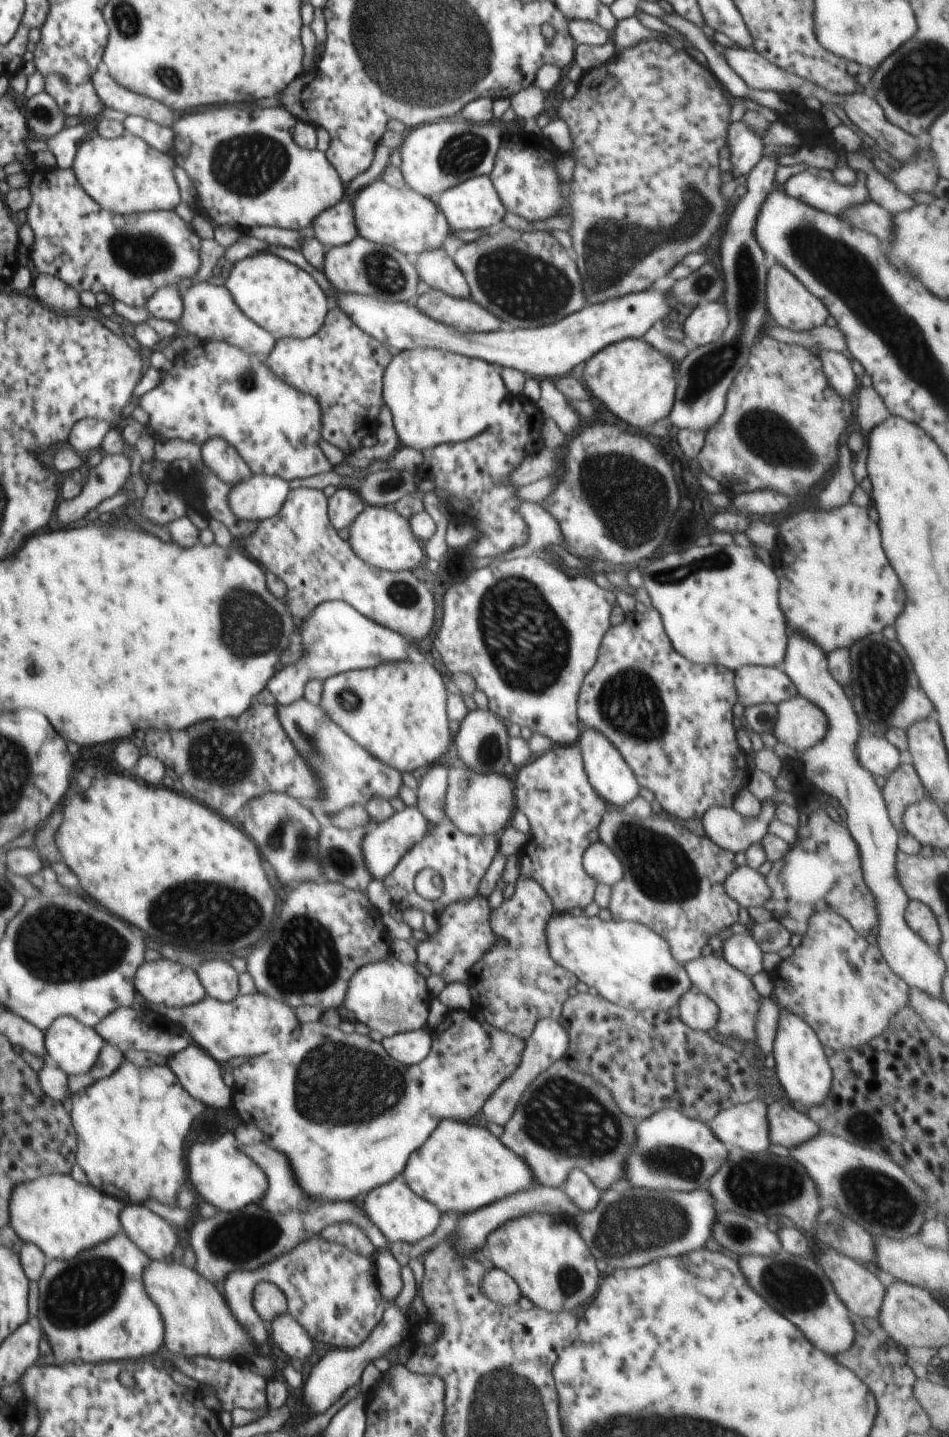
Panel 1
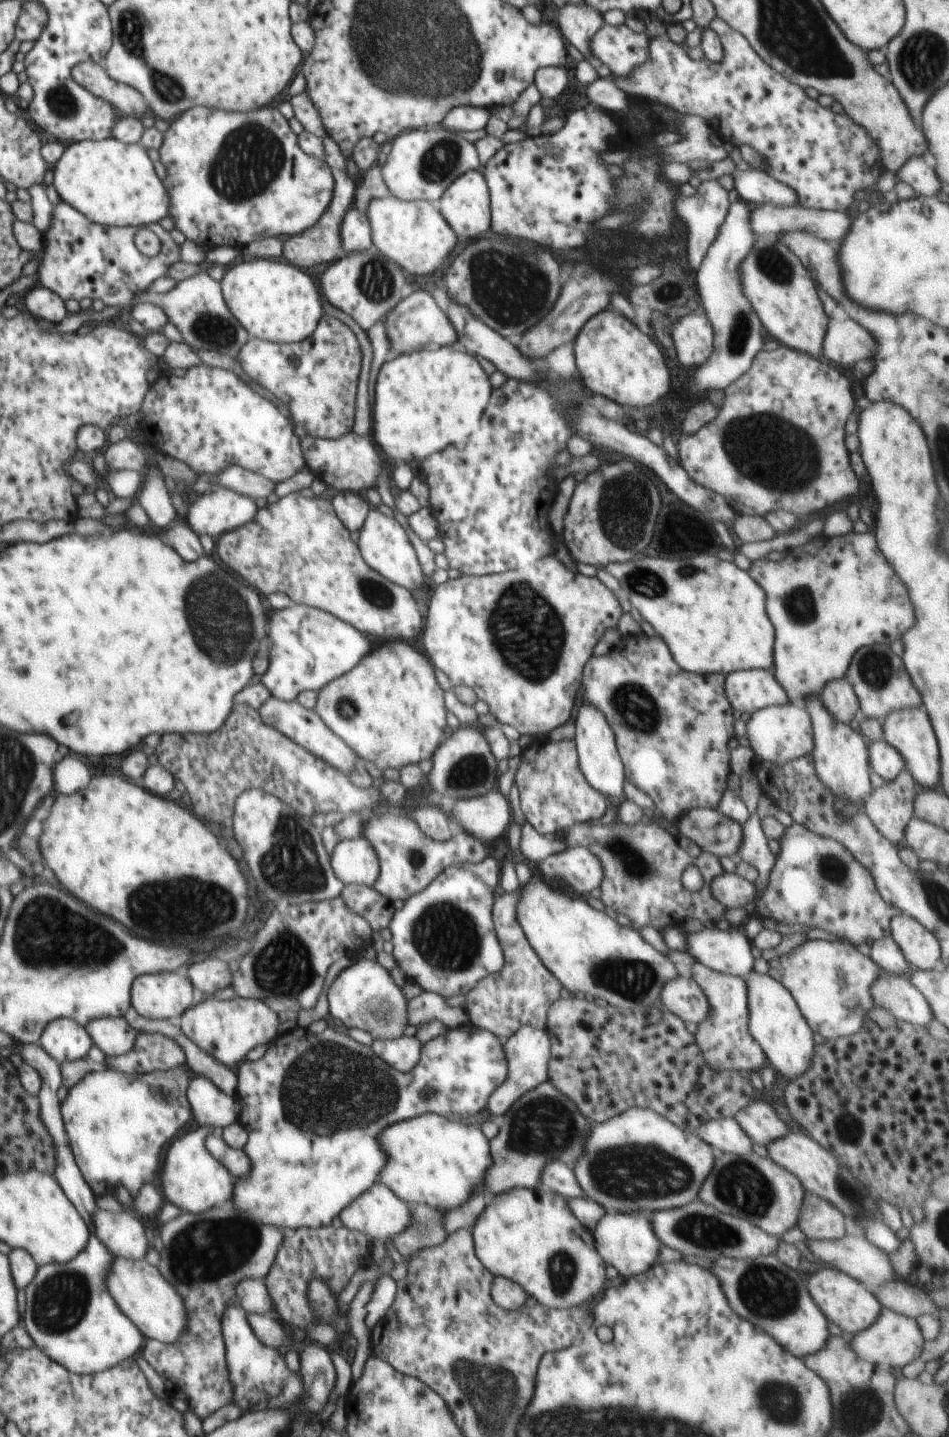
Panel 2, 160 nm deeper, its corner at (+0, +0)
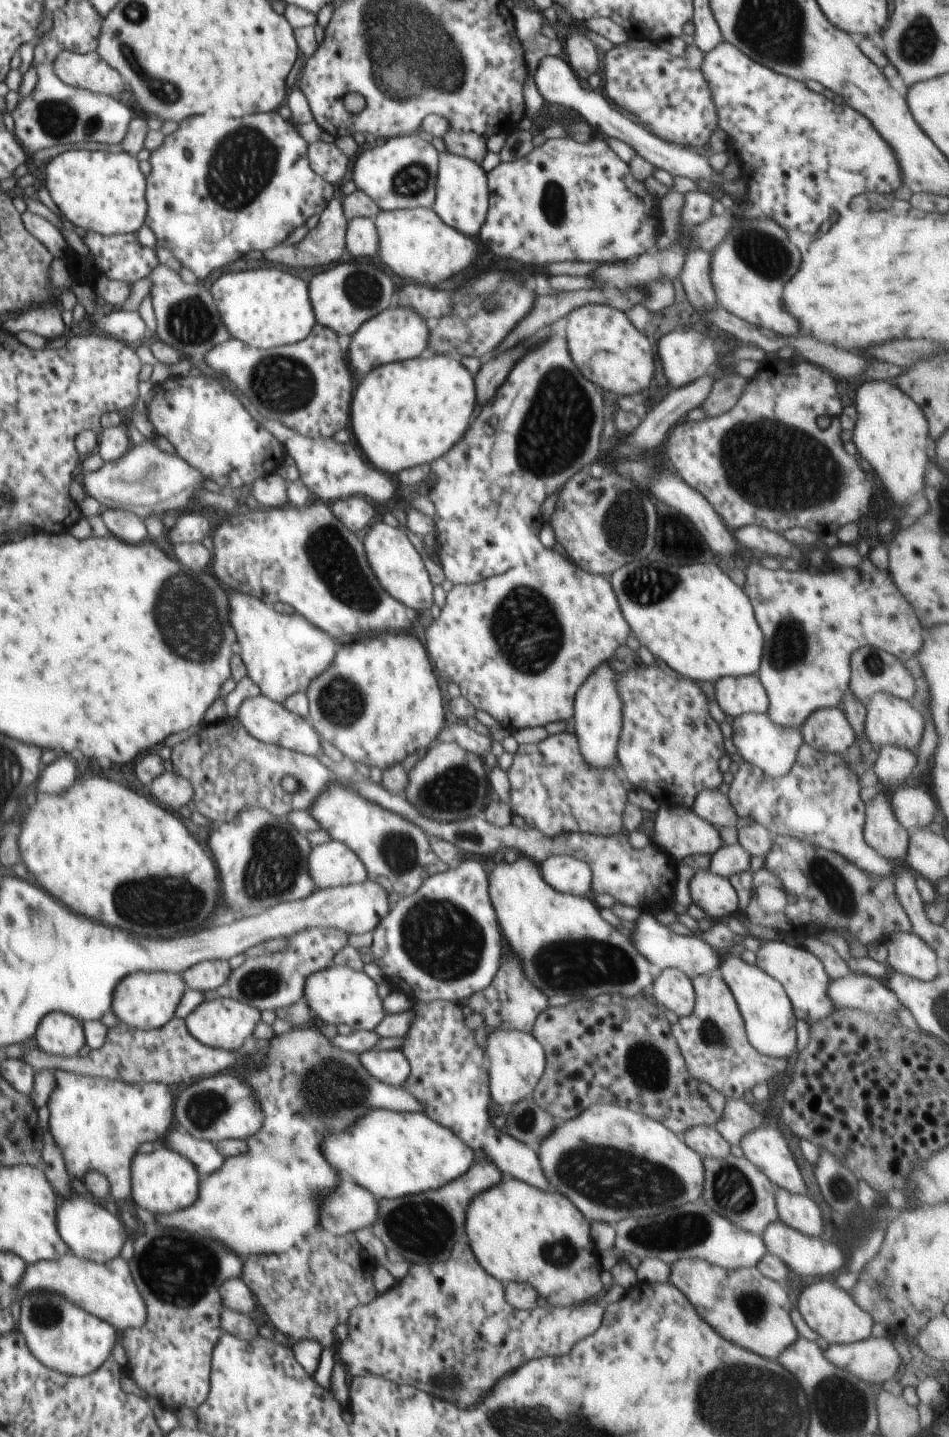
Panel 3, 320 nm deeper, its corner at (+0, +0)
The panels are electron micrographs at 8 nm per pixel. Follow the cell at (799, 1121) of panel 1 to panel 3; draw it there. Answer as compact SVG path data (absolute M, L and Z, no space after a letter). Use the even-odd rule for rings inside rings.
M728 1099L720 1118L712 1125L732 1146L738 1146L743 1136L762 1126L762 1116L744 1099Z

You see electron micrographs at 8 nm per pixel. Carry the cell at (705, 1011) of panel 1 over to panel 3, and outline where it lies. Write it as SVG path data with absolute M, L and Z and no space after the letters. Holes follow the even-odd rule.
M674 967L664 969L654 979L649 996L678 1017L688 1016L695 1005L692 979Z

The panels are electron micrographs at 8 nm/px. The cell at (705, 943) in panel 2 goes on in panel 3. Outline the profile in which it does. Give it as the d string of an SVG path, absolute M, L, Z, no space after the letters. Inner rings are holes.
M651 913L640 915L635 922L634 929L628 931L626 936L631 945L641 956L650 963L653 976L657 977L664 969L674 967L681 970L693 979L695 976L714 975L718 973L719 964L723 956L718 955L712 945L699 936L693 936L690 932L680 935L662 925Z

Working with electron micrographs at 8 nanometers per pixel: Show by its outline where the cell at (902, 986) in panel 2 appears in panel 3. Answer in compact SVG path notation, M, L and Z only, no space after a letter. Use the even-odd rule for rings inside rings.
M860 972L832 979L827 988L827 995L835 1005L835 1010L850 1008L869 1014L884 1013L896 1016L894 1010L902 1005L887 987L886 979Z

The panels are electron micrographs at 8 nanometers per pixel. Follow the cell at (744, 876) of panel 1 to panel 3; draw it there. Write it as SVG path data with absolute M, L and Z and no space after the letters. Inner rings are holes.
M695 870L688 882L691 902L702 908L708 917L722 918L737 912L739 896L727 878L709 870Z

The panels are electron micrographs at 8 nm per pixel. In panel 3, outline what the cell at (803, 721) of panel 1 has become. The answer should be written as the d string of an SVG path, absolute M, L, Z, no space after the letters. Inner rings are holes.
M766 713L740 715L734 719L729 730L737 753L742 756L743 760L757 766L773 777L781 777L790 770L800 745L804 743L800 727L798 729L786 729L775 725Z

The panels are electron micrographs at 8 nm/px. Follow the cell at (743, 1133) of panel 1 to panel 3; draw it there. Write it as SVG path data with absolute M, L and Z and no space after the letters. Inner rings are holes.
M693 1126L682 1134L686 1146L706 1157L723 1159L730 1154L729 1142L713 1126Z

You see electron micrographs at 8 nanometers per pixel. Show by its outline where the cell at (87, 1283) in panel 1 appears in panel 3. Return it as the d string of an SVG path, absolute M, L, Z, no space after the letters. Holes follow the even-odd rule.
M34 1293L30 1297L23 1297L20 1302L21 1320L17 1323L17 1329L22 1333L32 1356L47 1369L76 1376L94 1372L111 1356L114 1343L118 1343L118 1331L113 1326L58 1295Z

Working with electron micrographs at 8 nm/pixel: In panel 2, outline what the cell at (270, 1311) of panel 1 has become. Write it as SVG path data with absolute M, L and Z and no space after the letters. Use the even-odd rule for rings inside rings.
M243 1279L237 1286L236 1301L248 1315L266 1315L274 1309L274 1302L263 1279Z

